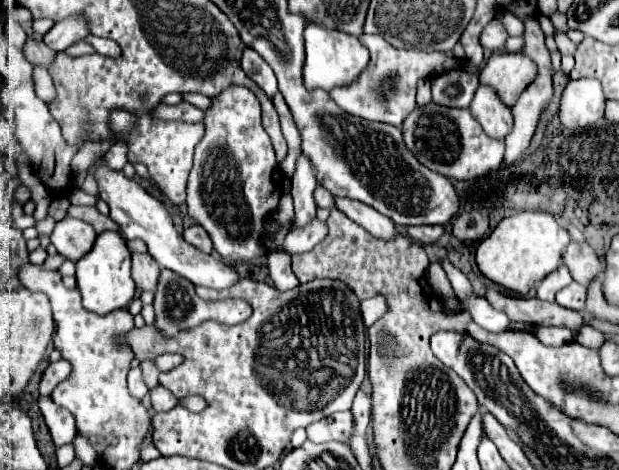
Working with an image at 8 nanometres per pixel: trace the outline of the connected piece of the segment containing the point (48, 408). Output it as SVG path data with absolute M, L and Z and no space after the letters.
M40 397L38 405L40 405L40 411L46 419L48 429L50 429L50 435L54 439L54 445L62 447L62 445L74 443L74 439L76 439L76 421L74 421L72 413L64 411L64 407L56 407L52 403L52 399L44 399L44 397Z

